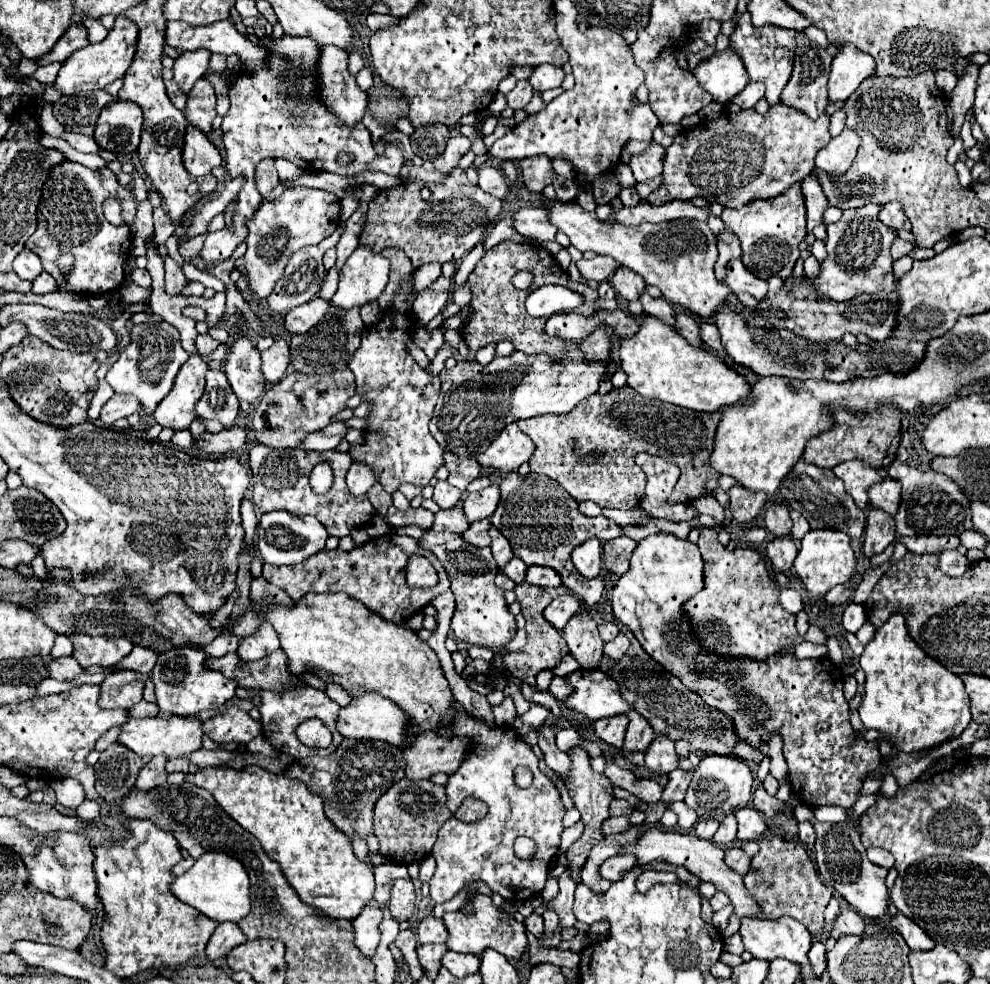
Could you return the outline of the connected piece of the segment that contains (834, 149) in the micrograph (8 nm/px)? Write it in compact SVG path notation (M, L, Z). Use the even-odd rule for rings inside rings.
M844 128L840 136L832 138L816 154L816 168L822 170L822 172L826 172L830 178L842 176L850 168L850 164L852 164L852 160L856 156L858 146L860 146L858 134L854 130Z

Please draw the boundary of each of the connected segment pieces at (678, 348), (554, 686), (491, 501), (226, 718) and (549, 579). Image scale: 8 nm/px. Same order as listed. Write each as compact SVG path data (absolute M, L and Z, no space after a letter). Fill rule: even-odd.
M644 316L636 336L620 340L620 366L628 376L628 386L644 398L656 398L674 406L716 412L736 404L750 392L742 374L734 372L714 350L690 346L676 330L668 328L654 316Z
M556 676L556 678L552 678L548 692L550 692L558 702L562 702L564 696L568 696L568 692L572 692L572 688L568 688L568 684L566 684L564 678L558 678L558 676Z
M492 484L482 492L466 494L466 498L464 498L464 514L466 514L466 518L470 522L490 518L494 514L494 510L496 510L498 502L500 502L500 488L496 484Z
M230 708L204 722L204 734L214 742L246 744L262 732L262 724L252 720L244 710Z
M528 566L526 582L542 588L558 588L562 586L562 576L548 566Z

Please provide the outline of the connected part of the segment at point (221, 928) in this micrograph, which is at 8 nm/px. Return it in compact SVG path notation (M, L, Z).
M222 922L218 924L218 928L214 930L208 946L206 946L206 958L210 962L216 962L218 958L224 958L232 946L238 946L246 940L246 936L240 932L238 924L234 922Z

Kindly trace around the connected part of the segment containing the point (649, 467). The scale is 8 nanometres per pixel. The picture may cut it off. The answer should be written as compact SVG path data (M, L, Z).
M638 454L636 464L646 472L646 492L640 502L640 506L652 516L652 518L666 518L672 522L690 522L694 518L694 508L690 504L670 504L668 498L672 494L672 488L680 476L680 470L670 464L664 458L654 458L648 454Z

